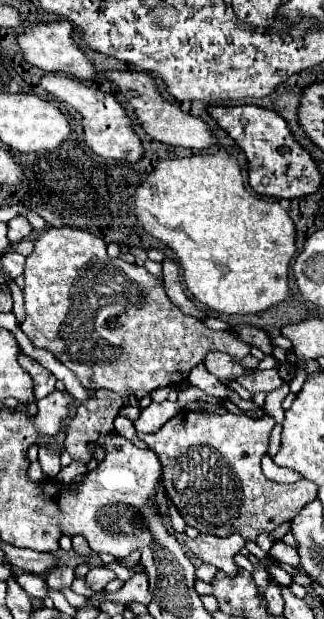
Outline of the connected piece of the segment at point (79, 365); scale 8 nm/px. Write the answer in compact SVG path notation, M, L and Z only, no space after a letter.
M69 226L41 232L33 254L27 256L23 294L27 318L21 324L21 330L33 346L49 350L79 378L85 388L113 390L125 404L131 396L141 400L155 388L183 382L189 376L189 370L201 364L209 352L223 352L231 356L233 362L241 362L241 358L245 358L251 350L249 344L229 332L211 330L201 320L183 314L177 306L171 306L161 286L161 278L149 274L145 266L129 264L121 258L109 258L107 246L101 238Z

